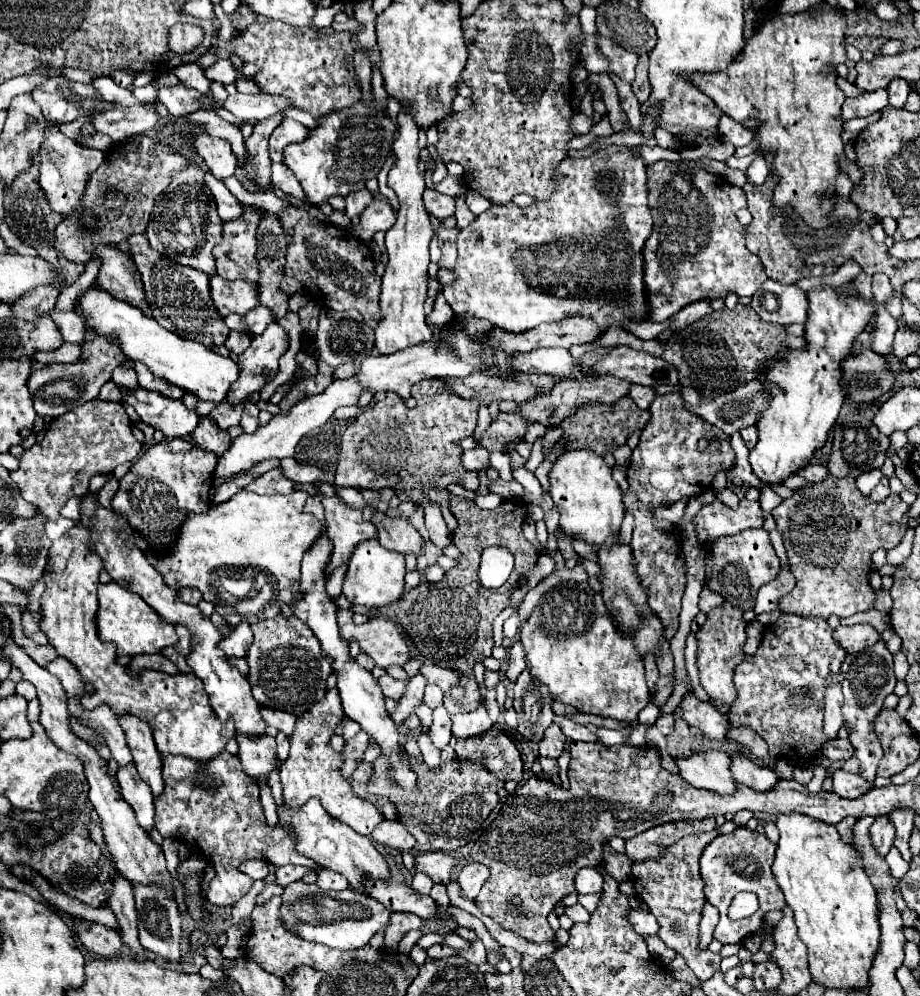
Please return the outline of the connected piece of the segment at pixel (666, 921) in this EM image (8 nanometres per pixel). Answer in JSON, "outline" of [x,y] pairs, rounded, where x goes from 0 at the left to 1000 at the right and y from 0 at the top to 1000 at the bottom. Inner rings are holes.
{"outline":[[[775,833],[771,837],[753,837],[742,843],[738,843],[734,849],[727,849],[718,861],[703,863],[699,867],[688,869],[688,888],[692,894],[692,900],[705,910],[705,916],[716,926],[714,940],[734,956],[738,956],[749,972],[758,978],[762,984],[771,984],[777,974],[782,974],[784,960],[775,958],[771,954],[760,954],[760,922],[762,914],[766,910],[766,898],[764,898],[764,884],[760,878],[760,859],[764,851],[779,839],[782,835]]]}

